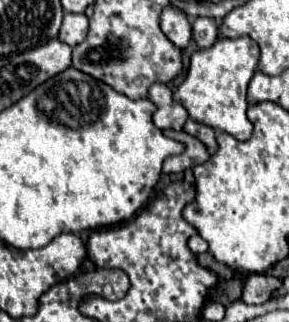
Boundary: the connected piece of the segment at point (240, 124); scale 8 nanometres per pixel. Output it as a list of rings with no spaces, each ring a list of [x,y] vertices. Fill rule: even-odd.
[[[248,35],[236,39],[222,37],[212,47],[198,49],[196,53],[192,53],[188,75],[182,81],[182,85],[176,89],[174,99],[186,107],[186,111],[194,121],[200,121],[218,131],[226,131],[238,141],[246,141],[252,135],[254,127],[246,117],[248,109],[246,87],[256,71],[258,59],[260,59],[260,49]]]

